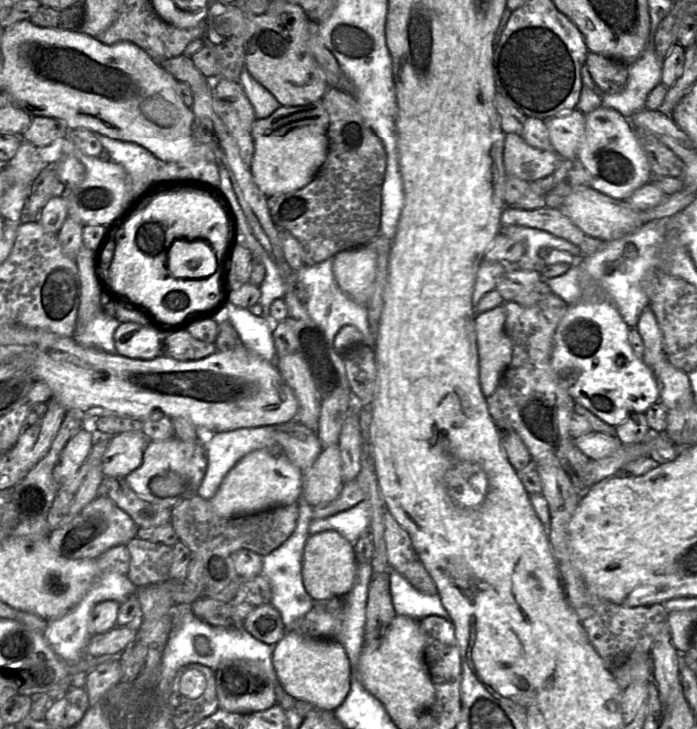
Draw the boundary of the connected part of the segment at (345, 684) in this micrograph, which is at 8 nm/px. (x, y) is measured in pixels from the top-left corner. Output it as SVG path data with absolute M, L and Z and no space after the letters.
M286 631L275 645L273 666L285 692L319 709L335 711L350 690L350 660L343 644L335 640Z

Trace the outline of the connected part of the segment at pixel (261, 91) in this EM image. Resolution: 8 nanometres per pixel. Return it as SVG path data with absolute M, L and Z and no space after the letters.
M245 67L238 82L253 107L256 119L267 118L281 107L277 99L258 83Z

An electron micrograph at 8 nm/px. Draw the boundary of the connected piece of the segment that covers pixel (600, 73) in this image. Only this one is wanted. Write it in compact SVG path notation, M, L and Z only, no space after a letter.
M589 51L585 65L603 93L615 94L626 87L629 64Z

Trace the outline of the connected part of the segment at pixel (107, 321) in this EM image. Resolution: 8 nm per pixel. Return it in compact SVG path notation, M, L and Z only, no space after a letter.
M106 314L97 315L85 326L77 330L73 338L85 347L92 347L108 353L115 353L114 332L120 322Z

